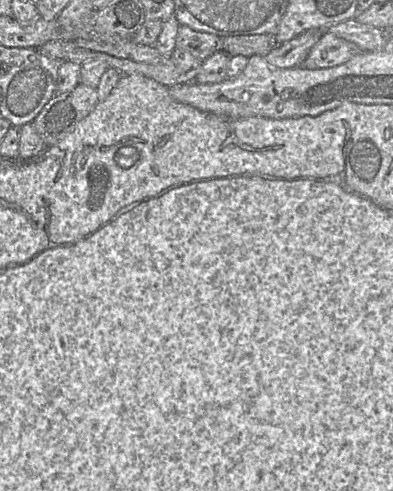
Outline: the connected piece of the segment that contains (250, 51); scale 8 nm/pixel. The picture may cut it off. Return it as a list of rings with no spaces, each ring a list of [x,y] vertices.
[[[254,34],[237,36],[220,36],[221,51],[230,56],[243,55],[250,57],[252,55],[265,56],[278,44],[275,34]]]

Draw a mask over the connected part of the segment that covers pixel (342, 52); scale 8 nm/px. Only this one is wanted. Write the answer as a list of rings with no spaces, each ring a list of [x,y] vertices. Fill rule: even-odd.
[[[324,32],[301,66],[308,69],[331,68],[347,62],[361,52],[356,44]]]

